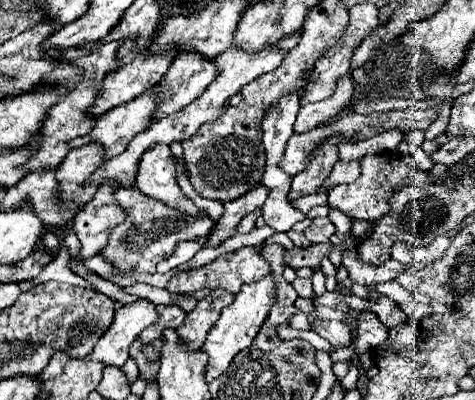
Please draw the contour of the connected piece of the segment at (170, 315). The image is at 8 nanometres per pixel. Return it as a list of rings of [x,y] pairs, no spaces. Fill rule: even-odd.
[[[172,304],[172,306],[158,306],[158,312],[162,314],[162,320],[160,322],[166,328],[176,330],[176,328],[180,328],[184,324],[186,312],[180,306],[176,306],[176,304]]]

